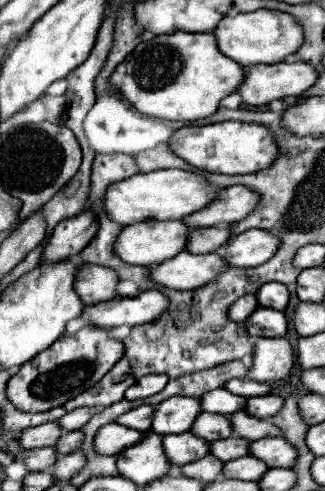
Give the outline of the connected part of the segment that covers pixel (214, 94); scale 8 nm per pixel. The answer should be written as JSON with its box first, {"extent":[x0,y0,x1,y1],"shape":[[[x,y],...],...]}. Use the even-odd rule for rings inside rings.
{"extent":[110,32,246,122],"shape":[[[174,32],[174,34],[154,36],[148,42],[140,42],[134,48],[134,52],[116,68],[110,82],[134,104],[134,108],[138,108],[140,114],[162,118],[162,120],[194,122],[194,120],[212,116],[218,110],[220,100],[238,90],[244,76],[246,76],[246,68],[238,66],[238,62],[226,58],[218,50],[214,34]]]}

